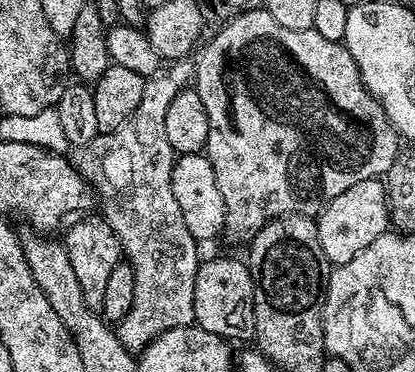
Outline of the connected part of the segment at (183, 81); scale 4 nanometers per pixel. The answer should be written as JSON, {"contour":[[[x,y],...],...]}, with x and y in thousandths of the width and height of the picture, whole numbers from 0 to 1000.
{"contour":[[[451,161],[414,164],[405,175],[412,180],[386,185],[357,207],[349,247],[340,247],[340,280],[330,280],[320,312],[311,312],[311,323],[272,355],[236,358],[229,374],[188,395],[183,414],[190,417],[176,425],[181,454],[229,508],[243,583],[258,594],[263,613],[272,613],[294,691],[320,720],[320,828],[311,828],[311,849],[282,868],[292,925],[318,946],[342,946],[371,909],[388,903],[388,892],[407,892],[407,882],[455,876],[470,863],[465,774],[484,702],[484,661],[455,613],[446,613],[446,581],[436,581],[427,527],[417,527],[417,452],[427,417],[398,355],[398,309],[407,304],[407,280],[417,280],[417,258],[427,258],[427,247],[443,242],[463,218],[465,177],[455,169]]]}

